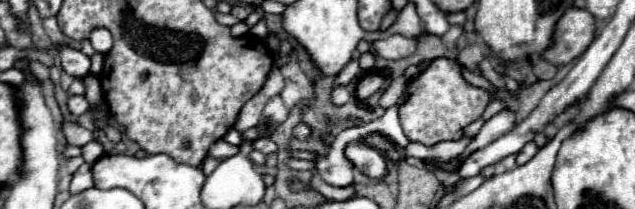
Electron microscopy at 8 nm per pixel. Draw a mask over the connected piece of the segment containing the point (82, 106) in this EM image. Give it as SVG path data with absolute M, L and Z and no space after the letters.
M72 95L70 99L68 99L68 109L70 109L70 113L72 115L82 115L82 113L86 113L88 109L90 109L90 105L88 105L88 101L82 97L82 95Z

